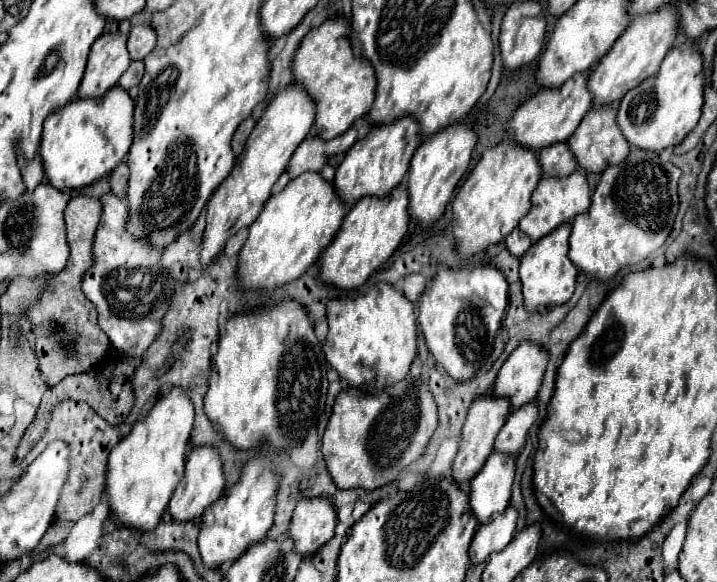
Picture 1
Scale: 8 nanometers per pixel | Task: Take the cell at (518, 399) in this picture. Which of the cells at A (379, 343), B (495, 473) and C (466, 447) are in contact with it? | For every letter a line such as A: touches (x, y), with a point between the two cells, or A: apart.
A: apart
B: apart
C: touches (505, 400)

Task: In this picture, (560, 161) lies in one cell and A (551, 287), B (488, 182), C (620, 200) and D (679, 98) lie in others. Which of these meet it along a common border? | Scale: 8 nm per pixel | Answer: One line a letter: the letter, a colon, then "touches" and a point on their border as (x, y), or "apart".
A: apart
B: touches (539, 164)
C: apart
D: apart

